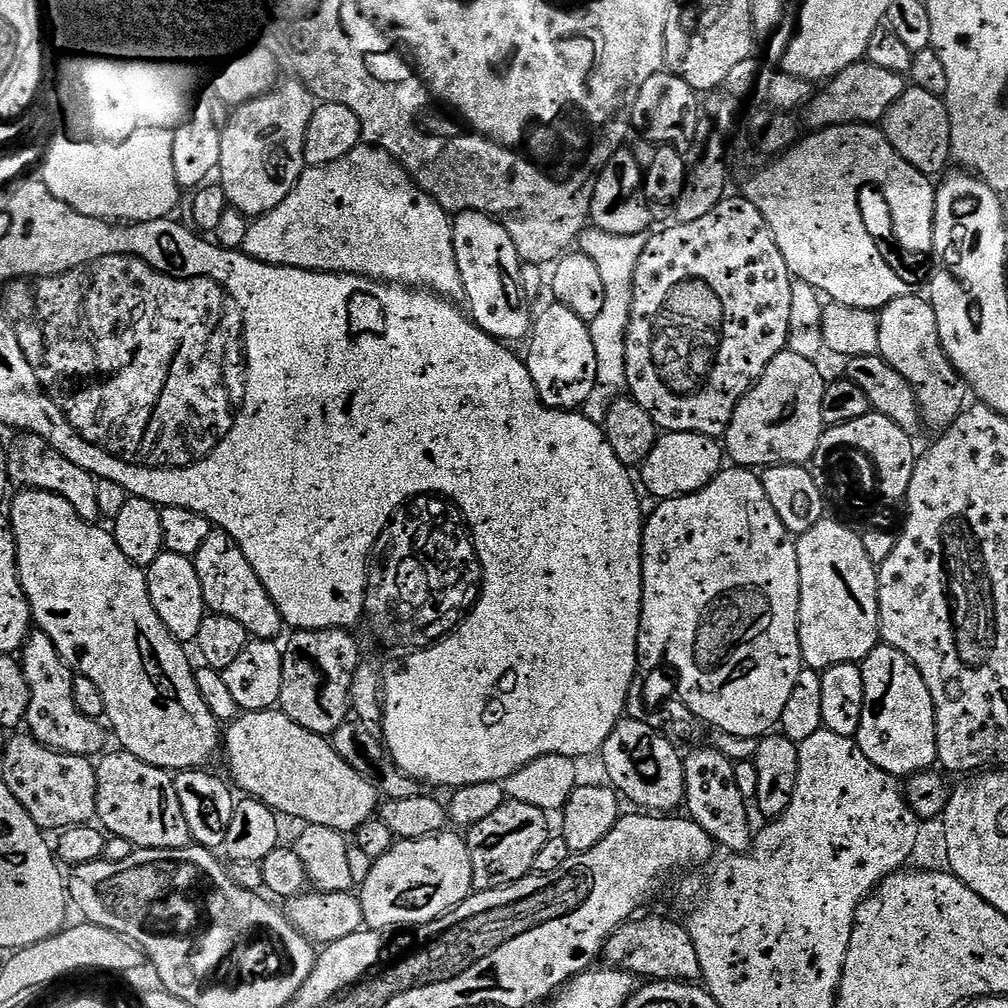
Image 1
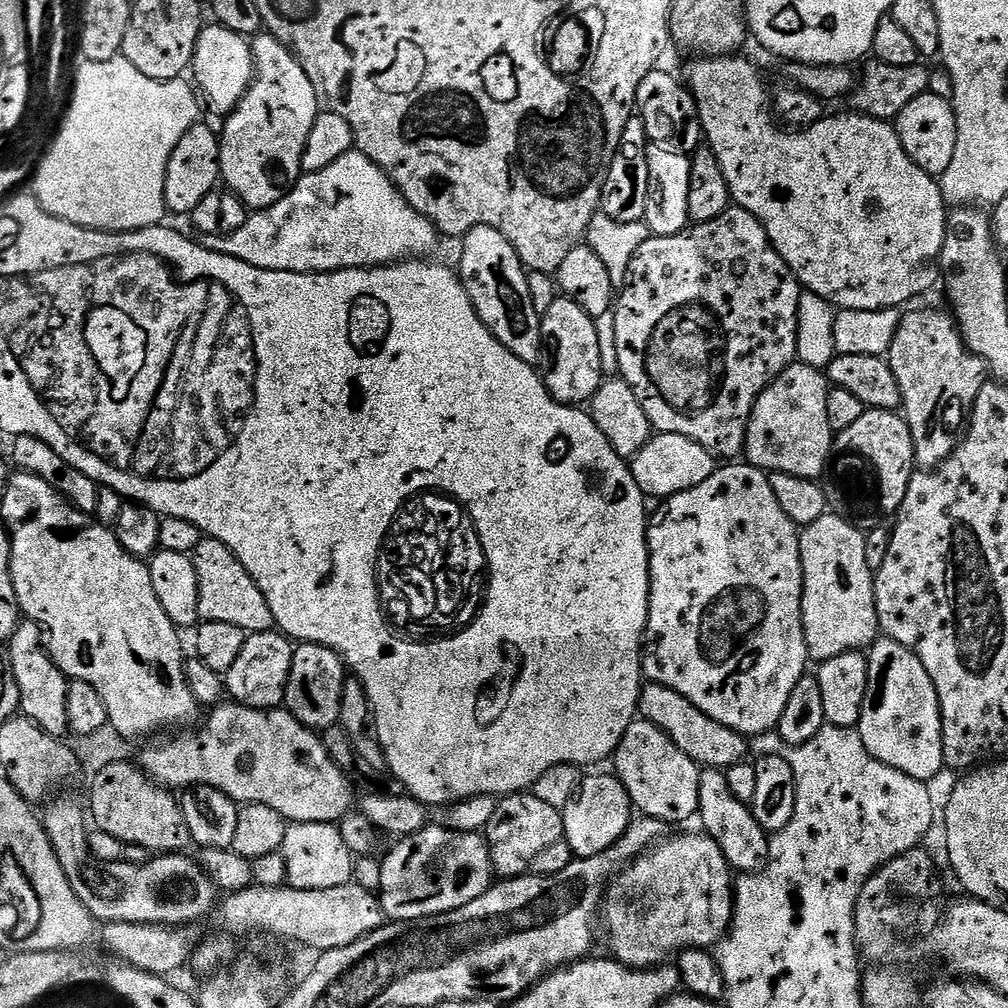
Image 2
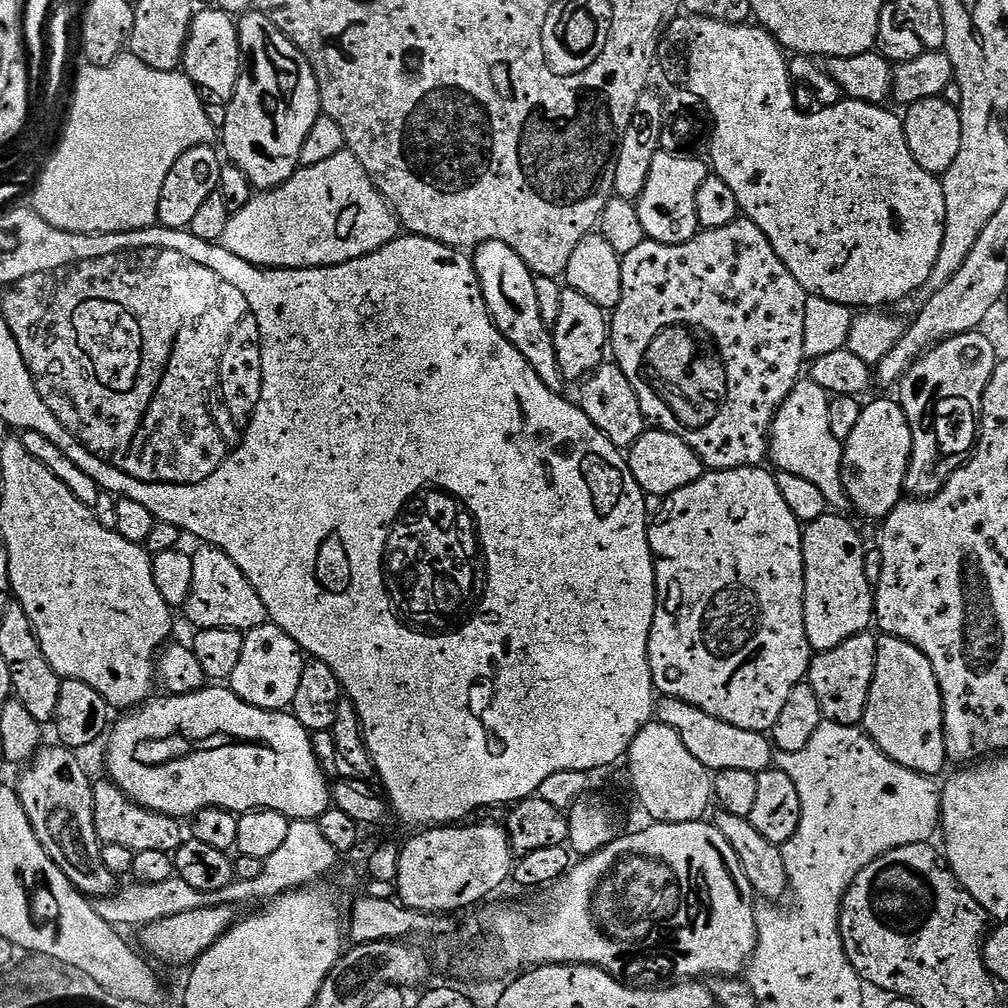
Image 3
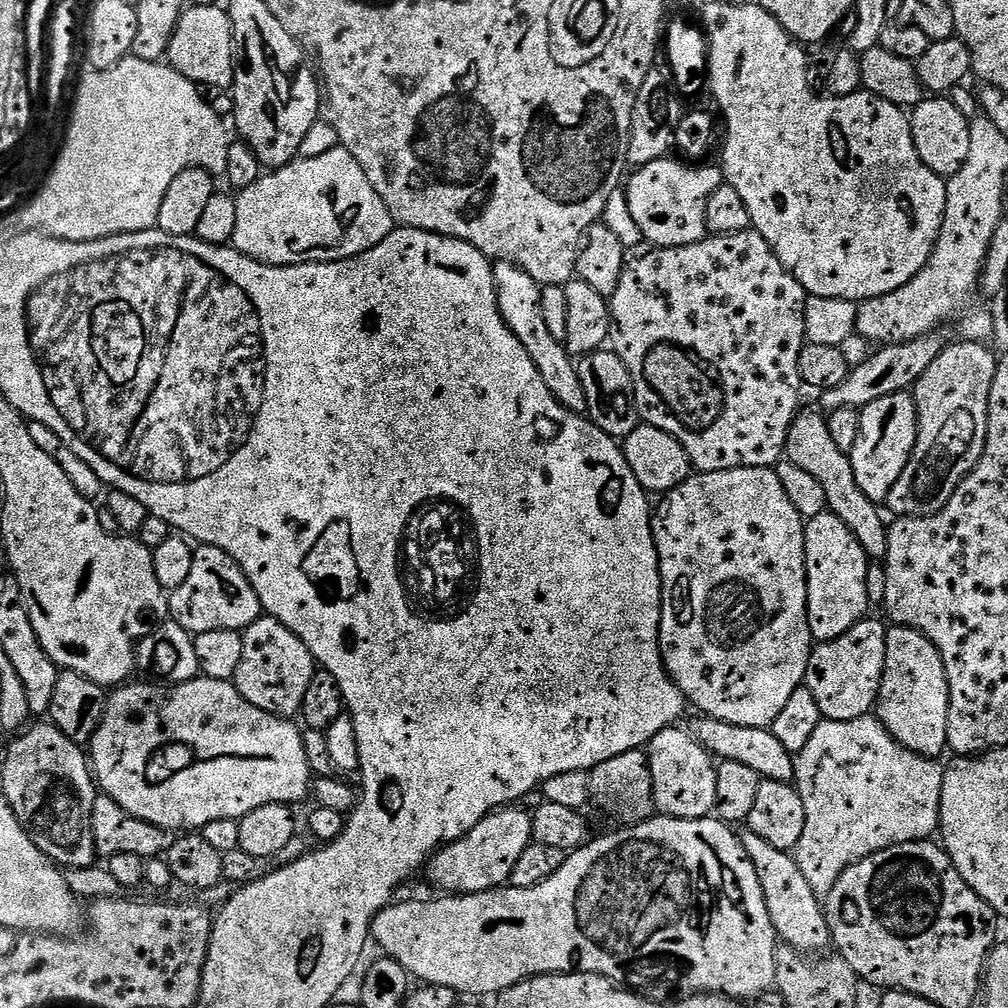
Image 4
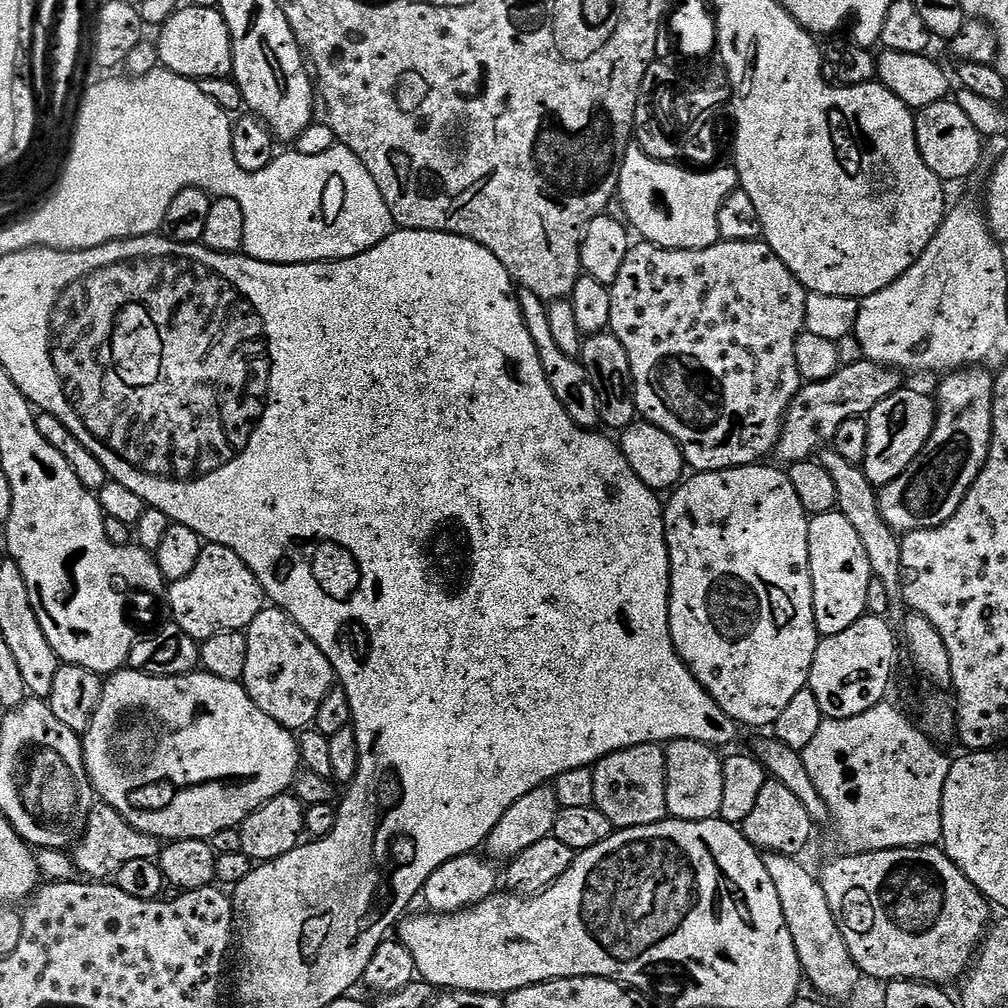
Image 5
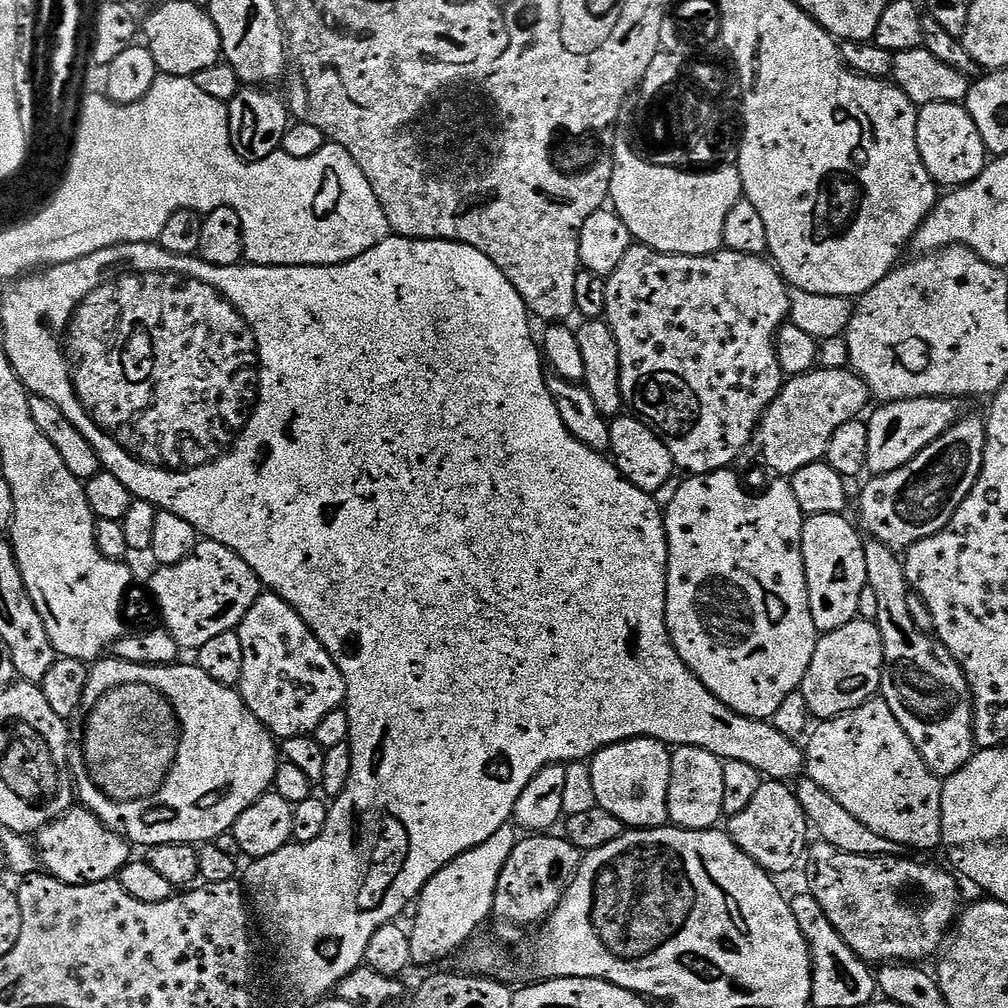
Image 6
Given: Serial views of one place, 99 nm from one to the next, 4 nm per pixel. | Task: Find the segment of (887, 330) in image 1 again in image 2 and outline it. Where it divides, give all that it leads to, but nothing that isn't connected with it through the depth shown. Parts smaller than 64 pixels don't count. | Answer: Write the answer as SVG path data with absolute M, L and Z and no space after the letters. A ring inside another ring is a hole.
M920 308L917 312L905 311L900 317L900 325L886 357L900 387L902 415L912 435L917 465L924 470L939 468L946 462L946 458L950 458L972 415L978 390L982 390L986 383L984 359L968 349L955 319L945 312L935 312L932 308Z

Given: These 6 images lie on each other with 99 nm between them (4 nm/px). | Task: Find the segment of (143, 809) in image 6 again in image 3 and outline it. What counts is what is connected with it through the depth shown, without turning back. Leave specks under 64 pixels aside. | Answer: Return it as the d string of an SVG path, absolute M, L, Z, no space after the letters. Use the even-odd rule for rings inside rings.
M206 686L194 694L182 694L181 696L171 694L160 694L160 697L158 696L149 698L143 704L125 711L121 715L124 717L117 724L115 721L114 727L107 737L107 740L109 739L107 775L137 804L148 808L152 812L161 812L167 816L177 818L191 818L207 808L225 808L227 812L237 814L254 812L258 808L265 808L288 817L289 821L319 821L324 811L333 807L330 780L329 777L325 776L324 769L320 767L318 758L314 754L311 735L308 729L302 726L302 722L298 722L298 718L292 715L291 711L271 712L270 710L262 710L258 706L250 706L246 702L242 702L242 698L234 695L231 687L228 686Z

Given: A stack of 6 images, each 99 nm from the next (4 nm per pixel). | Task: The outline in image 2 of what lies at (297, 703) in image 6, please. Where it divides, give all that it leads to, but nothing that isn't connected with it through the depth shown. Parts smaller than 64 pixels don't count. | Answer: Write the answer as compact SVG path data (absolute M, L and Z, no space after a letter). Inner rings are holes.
M279 630L251 633L242 646L242 654L238 654L234 666L224 676L227 695L247 708L279 709L284 704L293 651L293 641Z

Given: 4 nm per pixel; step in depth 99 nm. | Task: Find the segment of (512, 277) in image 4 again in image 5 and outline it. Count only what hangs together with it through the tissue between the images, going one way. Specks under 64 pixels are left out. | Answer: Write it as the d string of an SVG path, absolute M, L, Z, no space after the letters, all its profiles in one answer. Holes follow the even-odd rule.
M521 291L518 296L522 318L526 324L526 330L530 332L530 338L534 340L534 346L538 350L538 358L542 362L542 370L566 414L570 414L572 421L579 428L592 430L600 424L598 414L598 398L594 394L594 386L588 380L588 375L583 364L574 356L562 354L554 342L550 331L550 318L548 317L548 304L538 298L538 294Z

